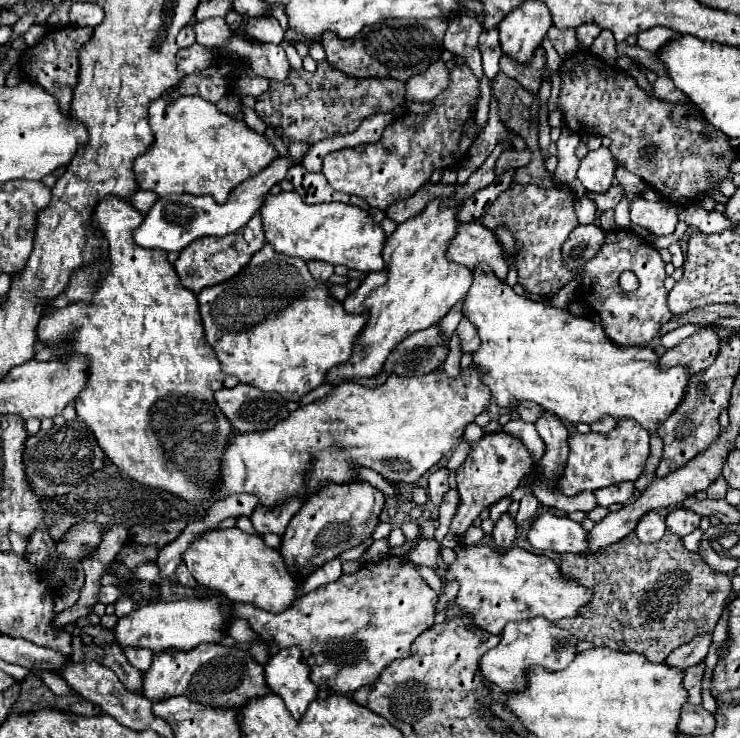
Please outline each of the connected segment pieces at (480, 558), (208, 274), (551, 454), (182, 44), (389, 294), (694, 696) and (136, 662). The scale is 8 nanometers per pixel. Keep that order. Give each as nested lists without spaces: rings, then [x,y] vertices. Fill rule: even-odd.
[[[457,544],[453,550],[457,554],[453,564],[445,564],[441,556],[437,558],[437,576],[445,584],[453,580],[459,582],[457,608],[473,620],[475,628],[489,634],[499,636],[503,626],[511,620],[521,622],[543,616],[549,622],[557,622],[577,614],[577,610],[591,600],[593,592],[589,588],[565,580],[557,564],[543,554],[533,554],[517,546],[511,546],[511,550],[495,550],[485,544]]]
[[[259,212],[253,216],[253,220],[249,220],[241,230],[227,234],[223,238],[199,238],[197,242],[191,242],[185,250],[181,250],[177,262],[175,262],[175,270],[181,278],[181,284],[185,288],[189,288],[191,292],[199,294],[203,288],[211,286],[211,284],[221,284],[229,278],[233,278],[235,274],[239,274],[239,270],[253,258],[253,254],[257,250],[261,250],[265,244],[265,236],[263,236],[263,224],[261,224],[261,216]]]
[[[545,412],[535,422],[535,428],[547,446],[547,452],[539,462],[539,476],[545,484],[555,486],[557,478],[561,478],[561,470],[565,470],[565,462],[569,454],[569,444],[567,444],[569,432],[563,426],[563,422],[549,412]]]
[[[187,24],[179,34],[177,34],[177,46],[179,48],[187,48],[195,44],[195,32],[193,32],[193,24]]]
[[[433,200],[419,216],[397,224],[397,230],[387,238],[383,248],[385,268],[381,272],[367,274],[361,280],[361,286],[343,300],[343,308],[347,312],[367,314],[369,318],[355,340],[351,358],[339,368],[329,370],[325,376],[327,384],[377,376],[397,342],[403,342],[417,330],[435,326],[461,298],[465,298],[473,282],[471,270],[445,258],[445,248],[459,224],[455,220],[457,206],[459,202],[455,200]]]
[[[705,662],[699,666],[693,666],[685,671],[683,686],[688,692],[688,702],[691,704],[701,704],[701,680],[705,672]]]
[[[127,648],[125,656],[131,662],[131,666],[135,666],[137,670],[141,670],[145,674],[145,670],[151,666],[153,652],[149,652],[147,648]]]

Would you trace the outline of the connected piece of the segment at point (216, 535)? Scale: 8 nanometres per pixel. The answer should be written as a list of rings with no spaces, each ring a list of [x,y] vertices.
[[[213,528],[195,538],[183,556],[185,566],[199,586],[221,592],[231,602],[255,604],[267,612],[281,612],[295,600],[299,582],[291,578],[277,550],[267,548],[259,536],[235,528]]]

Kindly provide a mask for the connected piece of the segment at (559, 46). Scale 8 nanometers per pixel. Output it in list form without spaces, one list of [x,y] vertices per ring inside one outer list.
[[[551,26],[547,38],[561,58],[567,58],[571,52],[575,52],[575,30],[557,30],[555,26]]]

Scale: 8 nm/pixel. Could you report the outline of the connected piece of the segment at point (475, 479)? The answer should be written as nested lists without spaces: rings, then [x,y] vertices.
[[[505,432],[485,434],[479,442],[471,446],[467,460],[455,470],[461,504],[451,522],[451,532],[457,536],[463,534],[473,524],[473,520],[481,514],[481,510],[509,496],[521,484],[521,480],[527,478],[527,474],[531,472],[533,472],[533,460],[529,456],[529,450],[519,438]]]

